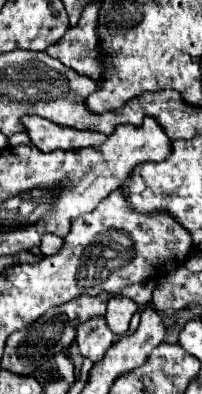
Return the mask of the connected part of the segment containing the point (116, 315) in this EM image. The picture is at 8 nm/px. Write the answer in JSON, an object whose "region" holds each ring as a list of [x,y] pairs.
{"region":[[[114,295],[112,299],[108,299],[108,309],[106,309],[106,321],[108,321],[108,327],[120,335],[126,331],[126,327],[130,325],[130,319],[132,315],[136,313],[138,305],[128,299],[128,297],[120,297],[120,295]]]}

